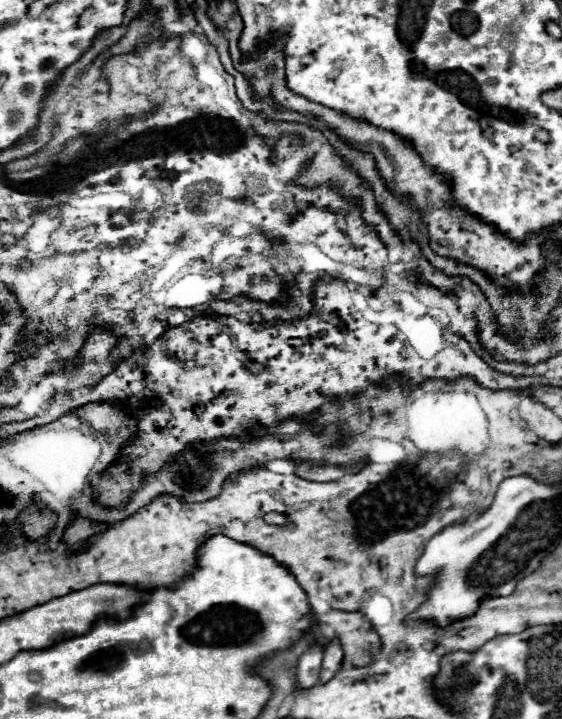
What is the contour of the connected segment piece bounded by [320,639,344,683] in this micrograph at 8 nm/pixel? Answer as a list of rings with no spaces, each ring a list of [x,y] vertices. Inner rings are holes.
[[[334,639],[324,653],[324,661],[322,661],[322,669],[320,669],[320,681],[324,683],[324,679],[332,679],[332,675],[336,675],[336,671],[342,665],[342,645],[338,639]]]

